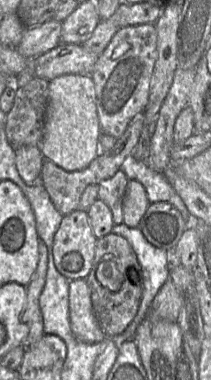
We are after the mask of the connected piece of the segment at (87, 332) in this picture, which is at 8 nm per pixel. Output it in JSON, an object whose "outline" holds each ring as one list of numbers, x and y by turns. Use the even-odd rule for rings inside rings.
{"outline":[[86,278,69,282,69,317,71,330,79,341,95,343,106,337,94,315]]}

